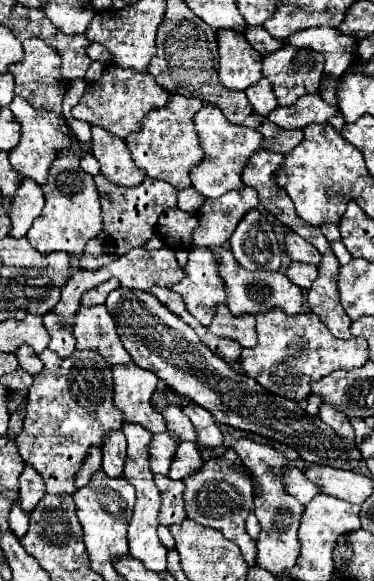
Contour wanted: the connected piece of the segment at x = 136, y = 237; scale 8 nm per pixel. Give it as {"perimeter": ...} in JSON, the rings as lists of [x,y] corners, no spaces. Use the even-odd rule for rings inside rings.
{"perimeter":[[[95,175],[95,185],[99,191],[99,203],[101,203],[101,215],[103,215],[103,233],[93,237],[85,249],[83,249],[83,257],[79,259],[79,269],[85,271],[97,271],[101,269],[99,261],[103,257],[103,253],[107,255],[123,255],[123,251],[131,251],[133,247],[145,246],[145,241],[155,233],[157,225],[157,217],[159,213],[163,213],[169,207],[177,205],[177,191],[165,183],[165,181],[157,181],[151,177],[145,177],[143,183],[135,185],[135,187],[123,187],[123,185],[115,185],[109,179],[105,179],[103,175]]]}

